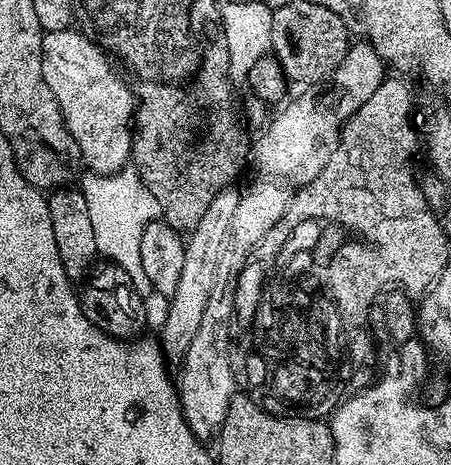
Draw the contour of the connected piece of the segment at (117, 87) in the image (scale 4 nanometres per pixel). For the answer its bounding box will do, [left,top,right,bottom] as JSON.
[43,28,135,174]

